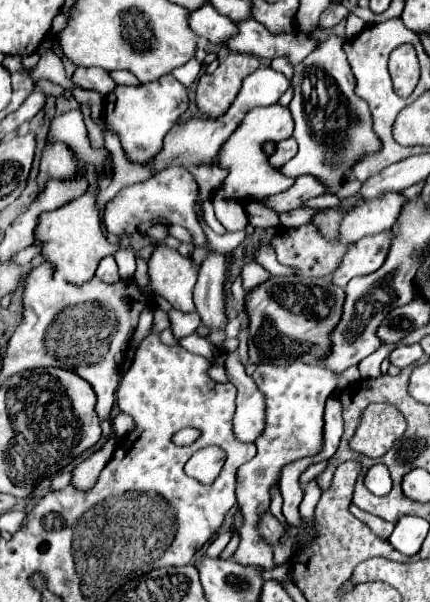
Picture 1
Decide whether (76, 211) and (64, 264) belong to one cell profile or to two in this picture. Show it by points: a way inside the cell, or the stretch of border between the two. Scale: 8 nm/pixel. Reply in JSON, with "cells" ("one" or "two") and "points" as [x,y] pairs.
{"cells":"one","points":[[72,238]]}

